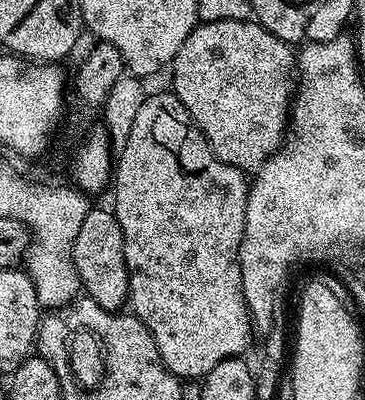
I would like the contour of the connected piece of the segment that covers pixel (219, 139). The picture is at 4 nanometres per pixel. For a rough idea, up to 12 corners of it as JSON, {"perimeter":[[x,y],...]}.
{"perimeter":[[251,19],[202,22],[169,66],[217,159],[283,144],[297,57]]}

